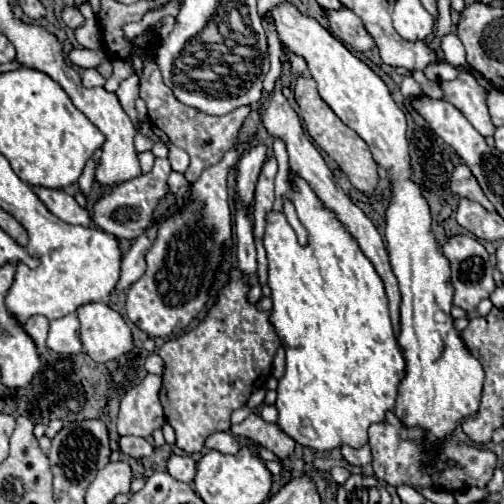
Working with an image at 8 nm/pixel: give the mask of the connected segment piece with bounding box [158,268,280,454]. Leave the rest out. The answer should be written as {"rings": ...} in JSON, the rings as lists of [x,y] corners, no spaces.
{"rings":[[[234,268],[228,272],[228,282],[216,296],[214,306],[208,310],[202,324],[198,324],[188,334],[166,340],[158,354],[164,360],[164,376],[162,376],[162,406],[164,416],[170,426],[176,430],[176,446],[188,454],[198,454],[204,448],[204,440],[212,432],[228,432],[230,430],[230,414],[246,404],[250,394],[262,388],[270,376],[274,354],[280,346],[280,338],[270,324],[270,314],[260,312],[252,302],[248,302],[250,286],[244,282],[244,274]]]}

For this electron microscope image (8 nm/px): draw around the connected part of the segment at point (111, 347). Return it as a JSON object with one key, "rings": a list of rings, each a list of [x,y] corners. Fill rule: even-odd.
{"rings":[[[88,302],[78,310],[84,352],[96,362],[114,360],[134,348],[132,332],[122,316],[104,302]]]}

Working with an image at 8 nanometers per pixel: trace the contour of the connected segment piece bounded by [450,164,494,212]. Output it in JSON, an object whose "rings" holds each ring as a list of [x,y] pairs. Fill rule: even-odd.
{"rings":[[[460,164],[460,166],[456,166],[456,170],[454,170],[454,174],[452,174],[452,194],[456,194],[458,198],[470,198],[470,200],[476,200],[476,202],[480,202],[486,210],[494,210],[494,206],[490,204],[490,200],[484,196],[484,192],[482,192],[482,188],[480,188],[480,184],[476,182],[476,178],[472,176],[472,172],[470,172],[470,168],[468,166],[464,166],[464,164]]]}

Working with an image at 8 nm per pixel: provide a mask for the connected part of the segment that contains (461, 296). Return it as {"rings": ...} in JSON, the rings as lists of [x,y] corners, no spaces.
{"rings":[[[456,234],[456,236],[448,238],[440,250],[450,262],[450,282],[454,288],[454,300],[452,302],[454,302],[454,306],[460,306],[468,314],[472,314],[476,310],[478,302],[484,298],[490,298],[490,294],[496,288],[494,278],[492,278],[494,268],[490,264],[488,252],[476,238],[466,236],[466,234]]]}

